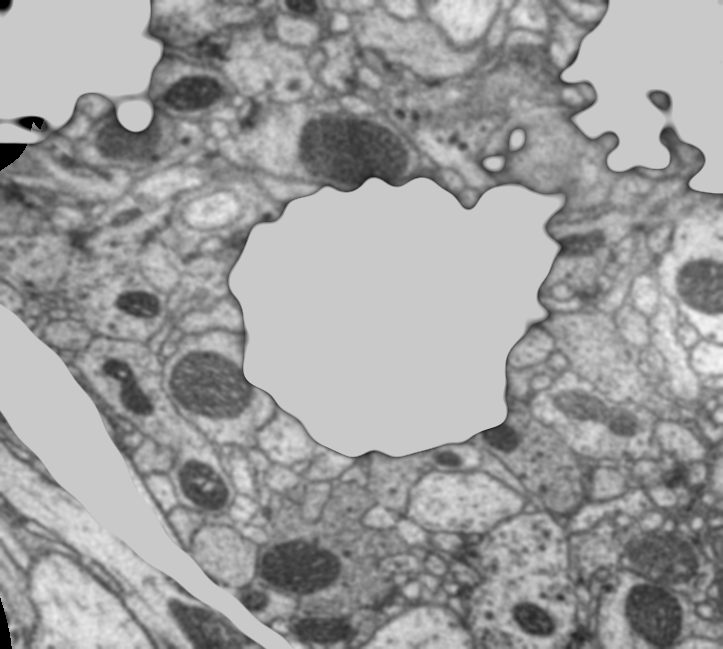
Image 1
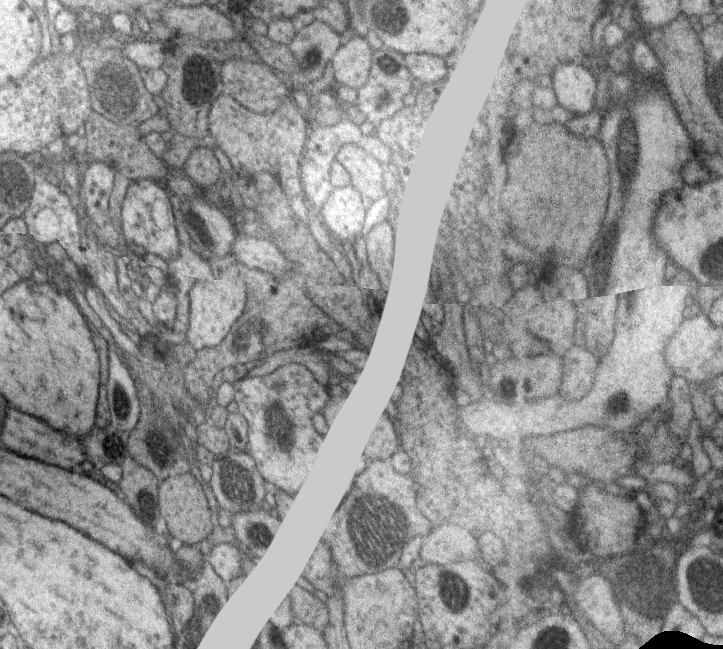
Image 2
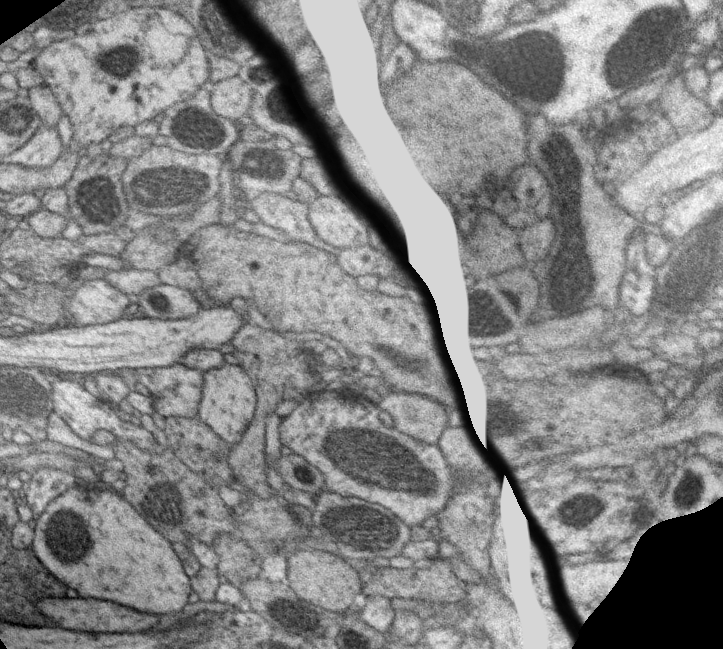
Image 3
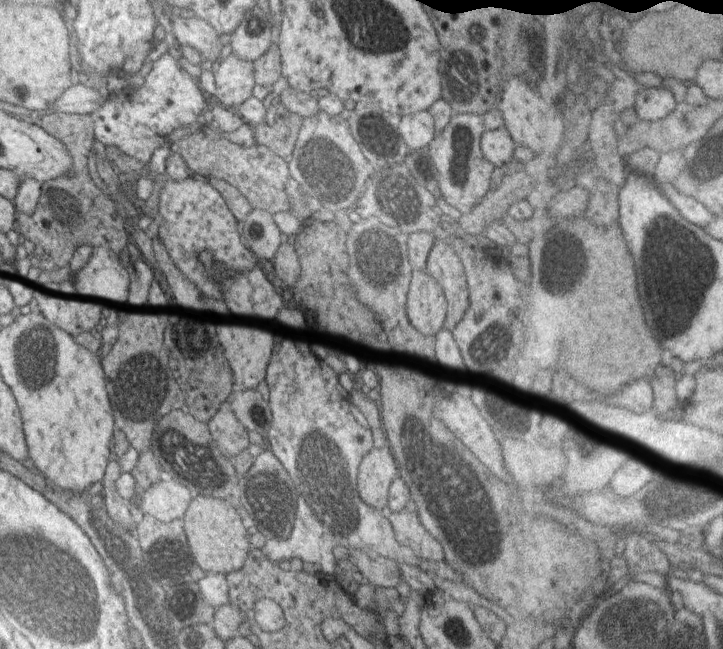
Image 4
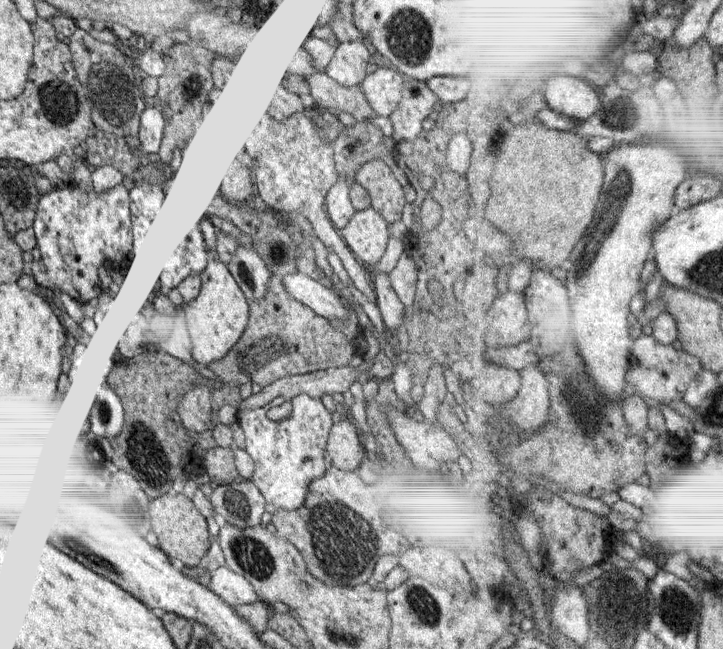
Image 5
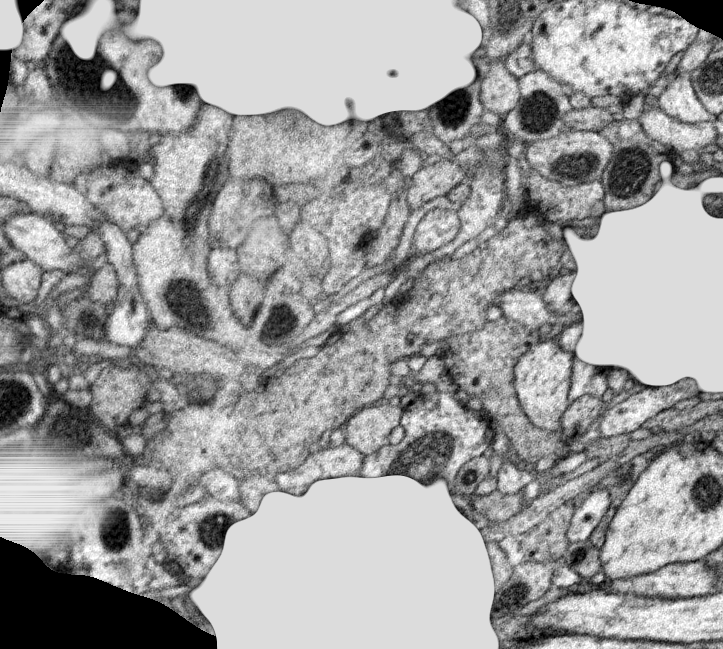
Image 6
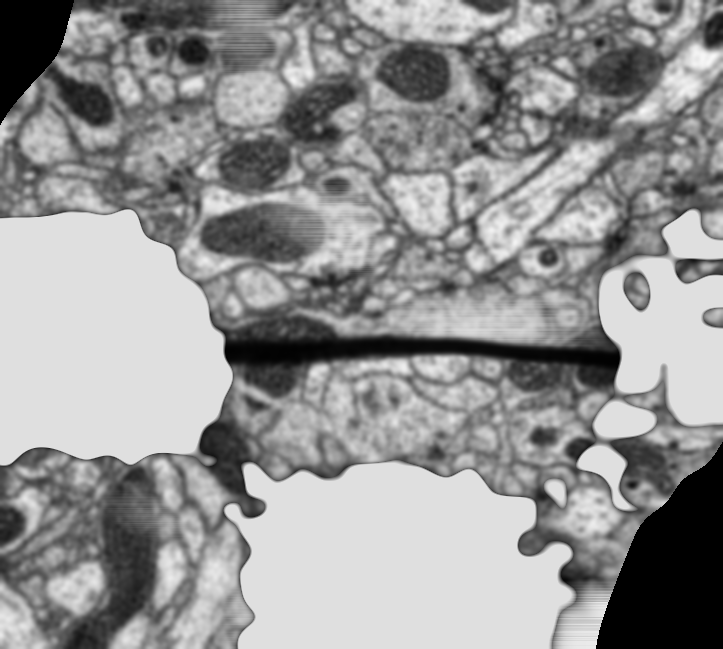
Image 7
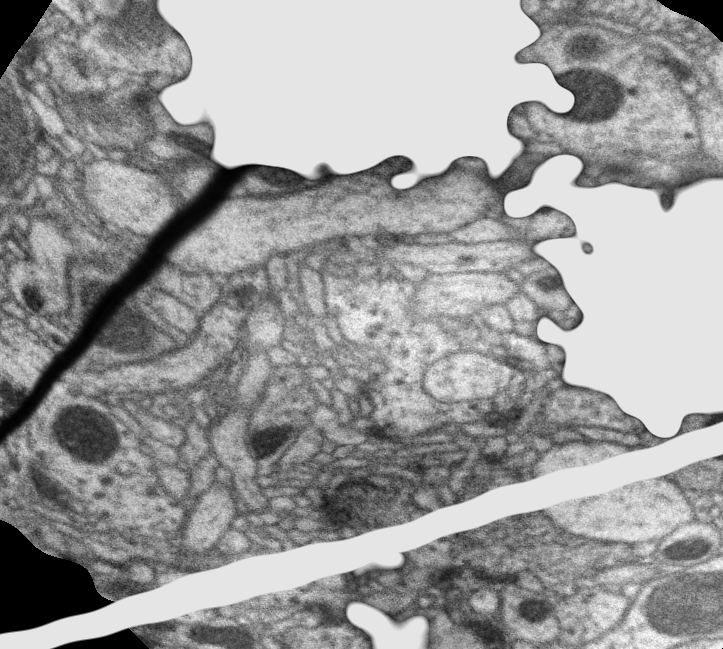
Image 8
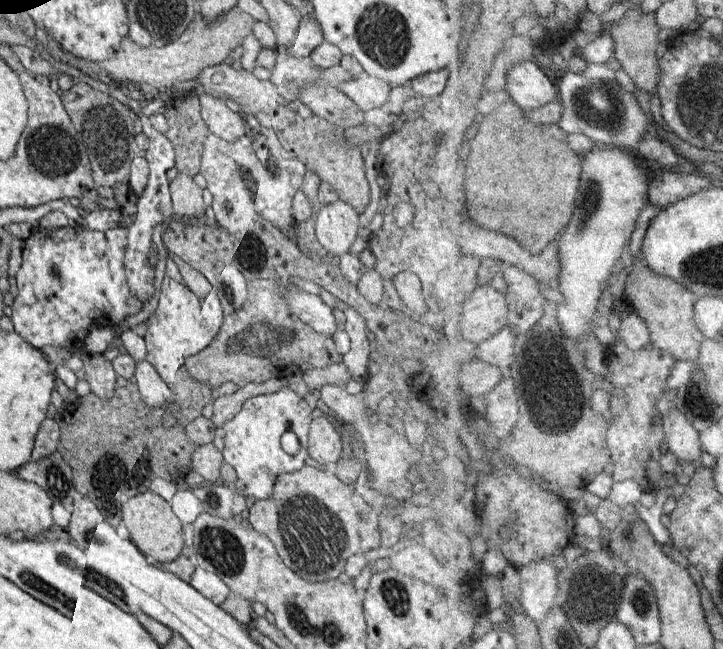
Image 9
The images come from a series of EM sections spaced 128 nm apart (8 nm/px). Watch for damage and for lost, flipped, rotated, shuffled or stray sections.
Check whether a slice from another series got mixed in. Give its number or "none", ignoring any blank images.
8

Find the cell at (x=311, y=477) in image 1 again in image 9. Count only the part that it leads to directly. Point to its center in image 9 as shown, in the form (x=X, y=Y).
(x=225, y=408)

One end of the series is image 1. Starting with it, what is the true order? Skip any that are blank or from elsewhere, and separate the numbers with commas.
1, 9, 5, 2, 6, 3, 7, 4

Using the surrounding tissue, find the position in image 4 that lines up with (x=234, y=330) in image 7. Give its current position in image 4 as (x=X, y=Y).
(x=422, y=482)

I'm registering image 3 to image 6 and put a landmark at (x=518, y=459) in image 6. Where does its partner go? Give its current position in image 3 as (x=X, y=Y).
(x=261, y=470)

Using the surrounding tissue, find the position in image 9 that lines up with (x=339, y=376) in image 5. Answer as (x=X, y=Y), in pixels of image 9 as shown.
(x=308, y=372)

